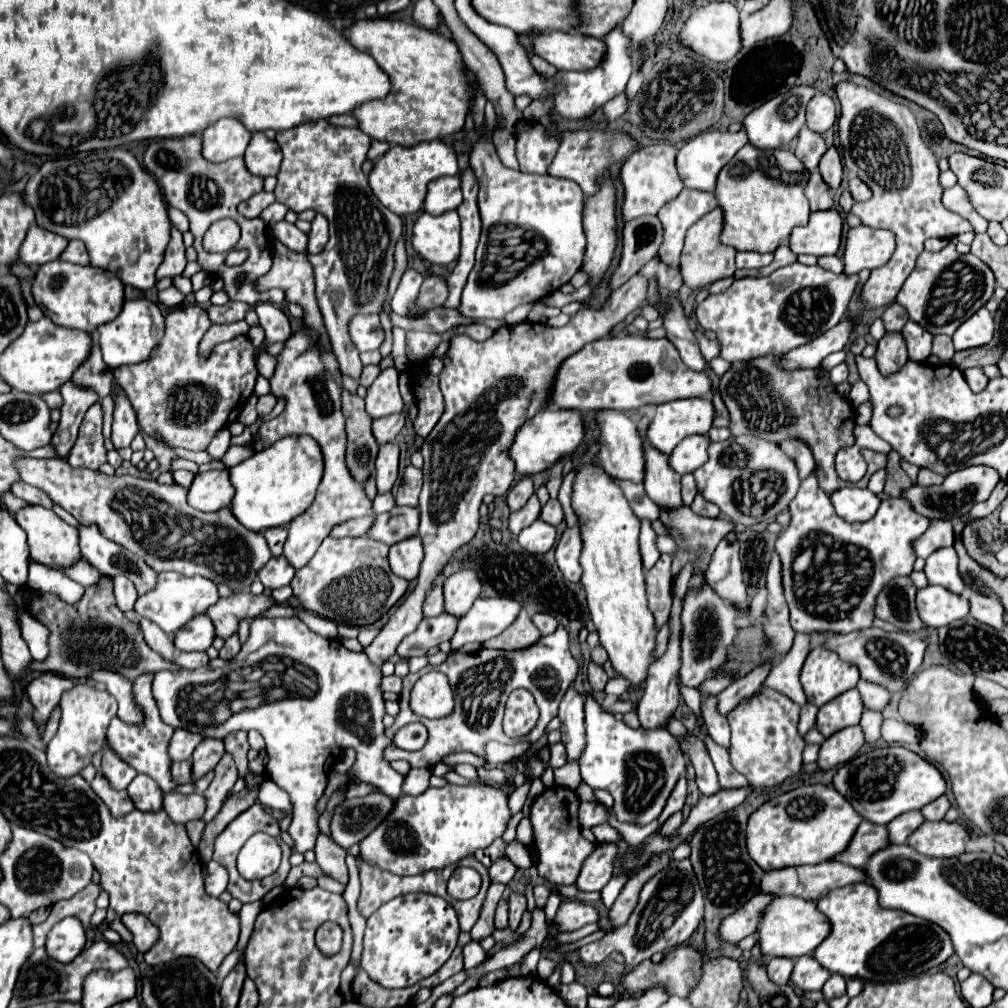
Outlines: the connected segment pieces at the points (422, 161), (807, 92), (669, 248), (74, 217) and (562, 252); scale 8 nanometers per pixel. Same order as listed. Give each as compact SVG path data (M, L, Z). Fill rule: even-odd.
M434 139L418 143L414 147L390 147L390 151L376 161L368 179L374 195L382 201L382 205L386 205L396 215L410 215L422 207L428 183L444 175L458 175L456 153L452 145L444 143L442 139Z
M798 85L798 87L792 87L786 93L780 93L780 95L772 97L762 107L754 109L742 123L742 127L744 127L746 135L748 135L748 141L758 149L778 149L778 147L788 145L796 137L800 127L806 123L806 119L804 119L806 105L814 97L814 93L816 93L814 87Z
M684 189L676 199L668 201L660 211L658 219L664 227L664 237L660 245L660 261L664 261L668 267L680 267L680 251L684 243L686 229L696 223L704 213L712 211L718 205L714 199L714 193L704 191L692 191Z
M106 149L78 157L46 161L22 191L22 201L36 211L36 223L66 239L82 239L90 253L90 265L116 273L124 285L150 289L156 279L156 269L164 261L164 251L170 243L170 221L166 203L156 179L134 159L126 149Z
M480 135L480 139L472 143L470 165L480 183L478 207L482 217L482 235L476 249L476 265L468 275L458 311L476 319L504 319L504 315L514 307L540 301L550 293L558 291L582 267L586 249L586 237L582 227L584 193L570 179L506 169L496 155L492 139L486 139L484 135Z

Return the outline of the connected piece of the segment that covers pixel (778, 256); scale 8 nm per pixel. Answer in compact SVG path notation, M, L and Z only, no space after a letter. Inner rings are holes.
M782 243L782 245L774 251L774 261L772 261L768 267L762 267L762 269L750 269L750 271L736 271L734 277L736 277L736 279L746 277L746 275L764 277L764 275L770 275L770 273L774 273L776 269L786 267L786 265L792 265L792 263L796 263L796 255L792 253L792 249L790 249L788 243Z

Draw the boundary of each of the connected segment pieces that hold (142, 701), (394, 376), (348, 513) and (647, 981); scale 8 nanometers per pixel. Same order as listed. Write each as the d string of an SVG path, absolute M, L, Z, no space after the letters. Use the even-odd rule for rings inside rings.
M144 673L142 677L138 677L134 681L134 687L132 687L132 695L134 695L134 703L142 709L142 715L144 715L144 723L142 725L130 725L130 723L124 723L120 721L118 717L114 717L110 721L110 731L106 733L106 741L108 741L108 747L122 759L126 761L130 767L136 769L136 773L142 773L142 775L148 775L156 781L156 785L168 793L176 787L176 783L172 781L172 775L170 775L170 757L168 757L168 741L174 733L174 729L170 725L166 725L162 719L160 719L160 713L158 713L158 705L152 697L152 679L154 679L154 673Z
M394 367L386 369L376 377L376 381L368 387L366 393L366 413L372 419L382 419L392 413L400 413L404 409L404 401L400 405L398 391L398 371Z
M300 331L284 343L284 351L278 355L276 373L270 379L270 385L276 397L286 397L286 407L280 417L264 421L258 427L252 439L252 449L260 451L266 445L288 435L310 435L318 441L324 455L324 477L316 499L300 517L296 517L296 521L292 521L292 525L288 525L288 539L284 543L284 557L288 559L288 563L294 569L302 569L312 559L320 541L328 537L334 525L346 519L372 515L374 509L362 483L356 481L346 467L346 431L344 415L340 411L342 373L336 365L336 357L322 353L320 347L312 341L310 333Z
M686 943L686 945L680 945L680 947L672 949L670 953L666 953L660 963L654 963L650 959L642 961L630 973L622 975L620 985L622 985L622 989L626 993L632 993L632 995L644 993L644 991L648 991L648 989L652 989L656 985L662 985L668 995L678 995L682 999L688 999L690 991L698 985L698 981L702 977L702 965L704 965L704 953L702 953L702 949Z

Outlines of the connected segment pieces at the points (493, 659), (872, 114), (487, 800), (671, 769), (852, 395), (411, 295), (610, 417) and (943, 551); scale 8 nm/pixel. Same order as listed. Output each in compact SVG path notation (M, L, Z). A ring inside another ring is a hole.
M558 625L558 629L552 635L542 637L540 641L530 645L528 649L516 649L516 651L482 649L480 653L468 655L468 657L466 655L450 655L442 665L426 665L418 673L404 677L404 687L402 687L402 693L398 699L400 713L396 715L394 725L390 729L386 729L384 733L386 733L386 737L392 739L400 727L404 727L408 723L424 723L428 727L428 741L420 751L412 751L412 753L396 749L394 745L388 745L384 749L384 759L386 761L406 759L412 767L432 769L434 763L440 761L440 757L446 757L450 753L472 751L476 755L482 755L484 743L490 739L496 739L500 743L512 741L502 733L502 715L504 715L504 705L506 705L508 695L518 687L528 689L540 707L540 719L538 719L538 729L536 729L536 741L538 741L544 735L546 725L558 715L560 697L564 697L566 689L574 683L576 675L578 675L578 663L570 653L568 631L562 625ZM428 671L442 671L448 677L450 687L454 689L456 707L450 717L422 719L410 711L410 705L408 705L410 689L416 683L416 679Z
M840 81L836 85L836 95L842 107L838 131L844 165L874 193L870 201L854 203L852 213L862 219L862 225L890 229L896 235L896 253L886 265L874 269L862 287L862 301L868 307L884 307L896 299L908 273L912 273L926 239L950 239L964 231L972 231L972 225L942 205L944 189L938 181L938 159L932 149L924 145L916 117L906 105L852 81Z
M484 783L478 785L446 785L442 789L428 787L420 795L400 795L394 799L394 807L388 817L360 841L360 857L382 871L390 871L394 875L418 875L430 869L442 869L452 863L458 863L478 849L486 849L496 837L506 831L506 823L510 819L508 809L508 793L498 787L490 787Z
M590 691L584 693L584 699L586 747L580 755L582 779L586 785L606 789L614 797L612 813L618 821L644 827L662 813L680 773L684 773L684 751L666 729L632 729L606 711Z
M858 381L858 383L852 385L852 389L850 389L850 393L848 393L846 397L848 397L848 401L850 401L854 407L858 407L860 403L864 403L864 401L870 399L870 395L868 395L868 387L866 387L862 381Z
M406 267L404 275L402 275L402 279L400 279L400 285L398 285L398 289L396 289L394 297L392 297L392 303L390 303L392 309L394 309L398 315L404 315L404 317L408 315L408 311L412 309L412 307L408 307L408 305L416 299L422 281L424 281L422 273L418 273L418 271L412 269L412 267Z
M602 409L594 411L594 421L600 429L600 453L596 453L594 463L606 469L608 475L618 477L618 479L630 479L636 483L642 483L644 479L644 457L642 457L642 439L636 429L636 423L630 421L622 411L614 409Z
M940 547L936 553L932 553L932 557L926 559L924 573L930 585L940 585L954 593L964 591L964 583L960 581L958 573L958 555L954 547Z

